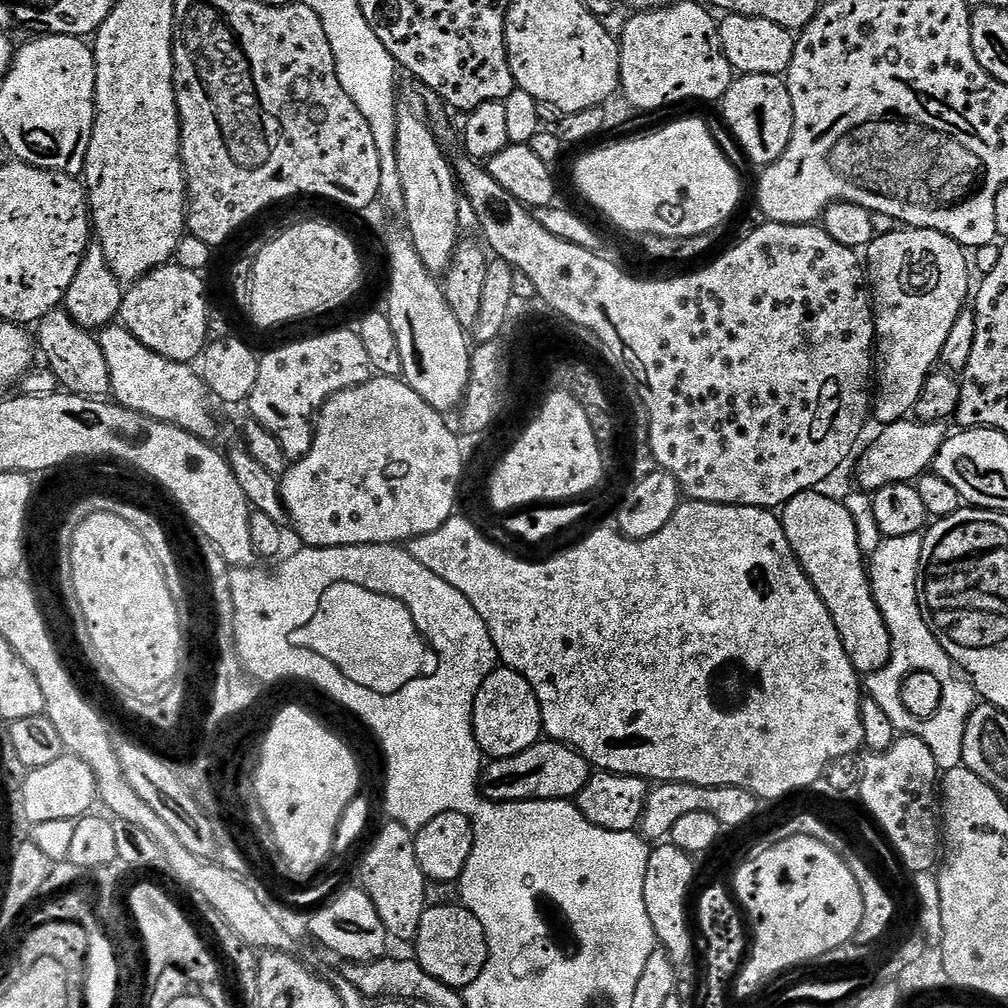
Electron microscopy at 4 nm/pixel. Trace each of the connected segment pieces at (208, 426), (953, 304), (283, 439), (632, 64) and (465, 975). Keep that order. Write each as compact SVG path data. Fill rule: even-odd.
M109 326L99 333L102 354L106 354L106 366L110 366L111 395L123 408L132 408L144 416L175 424L177 428L211 441L216 420L204 405L206 389L199 371L192 364L179 364L170 358L154 354L130 330L122 326Z
M905 227L903 230L904 232L888 232L885 234L885 236L882 236L882 234L877 235L875 239L872 241L871 244L866 248L866 254L868 254L868 260L866 256L866 276L867 279L870 281L870 292L871 295L874 297L874 315L876 317L876 343L874 345L874 352L875 355L878 357L878 387L875 389L874 392L874 420L877 420L877 425L880 426L887 426L890 424L893 424L894 422L898 422L899 420L905 419L915 409L916 403L918 402L918 398L922 394L922 390L924 389L924 384L927 382L928 377L932 375L934 369L937 367L938 361L940 359L940 355L942 354L942 346L946 346L946 338L950 335L950 329L954 327L954 322L958 318L958 314L962 311L965 311L966 305L964 304L967 302L969 303L970 300L970 288L968 292L968 268L970 272L970 260L968 257L968 260L966 257L965 249L960 247L960 244L956 240L952 240L949 238L946 234L942 234L938 230L934 230L933 228L910 228Z
M356 330L296 340L260 356L258 382L254 382L246 408L252 411L249 412L251 419L266 426L266 430L278 438L289 461L295 462L310 450L314 421L320 407L334 394L365 384L373 375L370 357Z
M680 2L672 6L658 6L654 11L633 13L623 23L620 33L620 90L633 109L656 110L680 100L721 101L732 85L734 69L720 44L720 30L713 13L694 2Z
M459 903L450 906L425 907L422 922L418 922L418 934L414 941L414 958L430 974L430 978L438 978L438 982L446 982L446 986L463 990L482 974L482 966L488 961L488 943L482 922L470 909Z

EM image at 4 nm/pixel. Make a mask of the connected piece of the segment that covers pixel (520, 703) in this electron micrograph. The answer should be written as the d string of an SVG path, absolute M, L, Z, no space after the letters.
M493 668L474 698L472 725L478 746L485 757L501 760L534 746L541 739L542 725L538 698L530 682L526 682L526 678L513 668Z

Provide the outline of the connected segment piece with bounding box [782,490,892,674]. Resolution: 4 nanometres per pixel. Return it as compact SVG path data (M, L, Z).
M813 490L803 492L782 509L784 533L798 558L804 566L804 573L810 578L814 590L826 602L826 610L830 610L830 618L834 618L834 626L838 626L838 634L842 638L842 646L861 674L882 670L890 662L892 647L890 646L890 630L886 630L886 622L882 618L882 610L878 610L876 599L872 593L872 582L868 578L866 556L859 548L858 530L855 529L854 518L844 502L835 500L832 496L823 496L823 491Z

